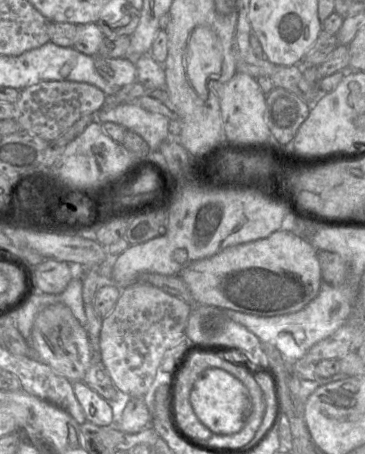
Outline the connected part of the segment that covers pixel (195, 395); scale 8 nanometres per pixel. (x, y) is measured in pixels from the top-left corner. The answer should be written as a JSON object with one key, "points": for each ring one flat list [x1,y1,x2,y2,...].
{"points":[[208,368,198,376,190,393,190,403,200,422,218,435,239,432,252,412,248,389,240,380,220,368]]}

